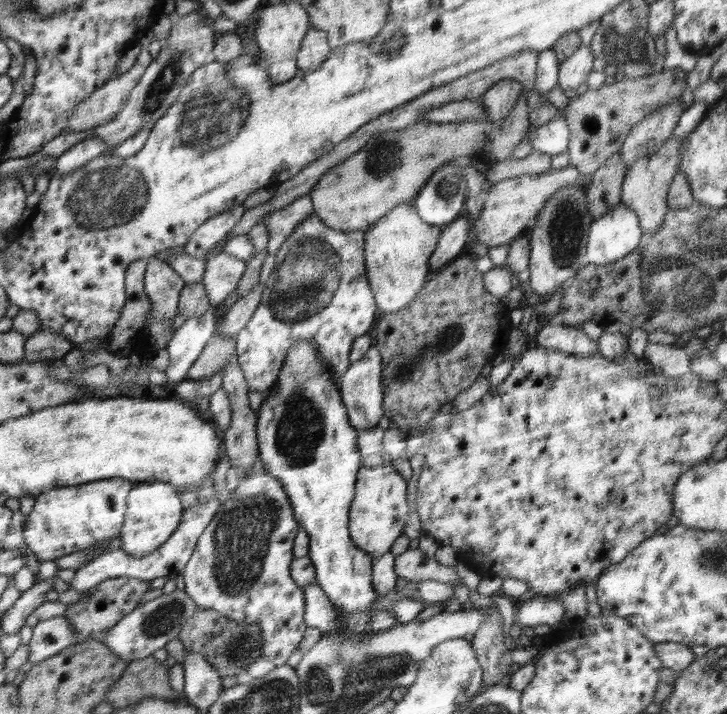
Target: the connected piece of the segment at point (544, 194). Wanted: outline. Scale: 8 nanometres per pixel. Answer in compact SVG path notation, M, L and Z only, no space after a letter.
M576 166L561 169L550 169L540 174L523 174L516 178L508 178L502 182L490 185L490 190L484 192L483 210L479 220L471 220L470 230L473 230L477 241L488 248L509 244L514 238L521 236L528 223L536 218L536 214L544 209L546 200L558 192L560 188L574 184L580 172Z

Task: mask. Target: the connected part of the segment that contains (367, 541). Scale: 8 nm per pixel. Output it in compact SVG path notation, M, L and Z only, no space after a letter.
M388 461L374 468L362 466L358 472L355 494L348 514L348 529L352 542L375 559L390 551L409 518L410 506L406 501L406 486L407 480L392 469Z

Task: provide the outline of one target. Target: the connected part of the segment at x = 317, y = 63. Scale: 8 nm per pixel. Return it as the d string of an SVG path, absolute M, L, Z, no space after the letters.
M311 28L302 38L300 52L296 54L297 67L306 73L321 68L322 62L330 56L330 50L325 30Z

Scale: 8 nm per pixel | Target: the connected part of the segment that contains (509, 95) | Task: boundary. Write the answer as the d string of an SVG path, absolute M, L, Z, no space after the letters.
M504 78L486 90L481 99L492 123L503 120L510 114L520 98L520 92L521 84L512 78Z

